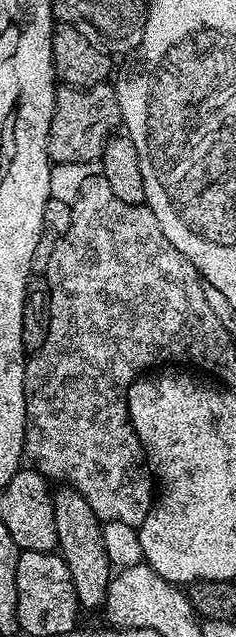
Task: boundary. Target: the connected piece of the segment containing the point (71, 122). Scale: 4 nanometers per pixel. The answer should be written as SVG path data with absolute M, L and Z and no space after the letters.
M112 82L97 83L93 87L58 86L53 97L49 135L45 138L50 160L54 164L100 160L102 149L114 134L113 126L118 126L120 113Z

